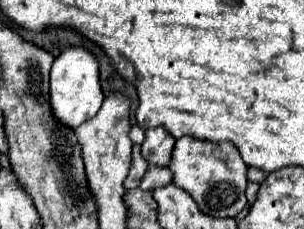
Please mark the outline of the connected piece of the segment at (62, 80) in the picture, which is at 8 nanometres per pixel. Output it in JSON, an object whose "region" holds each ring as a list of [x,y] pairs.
{"region":[[[66,46],[62,54],[54,60],[50,70],[50,104],[56,112],[56,118],[76,128],[100,110],[102,100],[104,94],[100,88],[100,70],[96,56],[82,46]]]}

